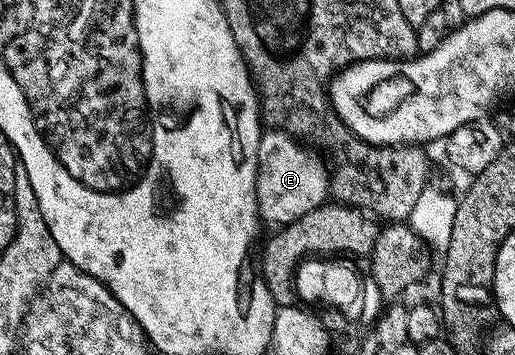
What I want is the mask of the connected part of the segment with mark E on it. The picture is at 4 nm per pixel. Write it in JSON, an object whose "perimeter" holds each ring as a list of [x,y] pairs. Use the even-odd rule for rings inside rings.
{"perimeter":[[[268,129],[261,134],[256,170],[256,204],[260,206],[260,218],[265,224],[287,225],[325,206],[330,195],[330,171],[324,168],[315,150],[307,149],[312,150],[285,131]]]}

